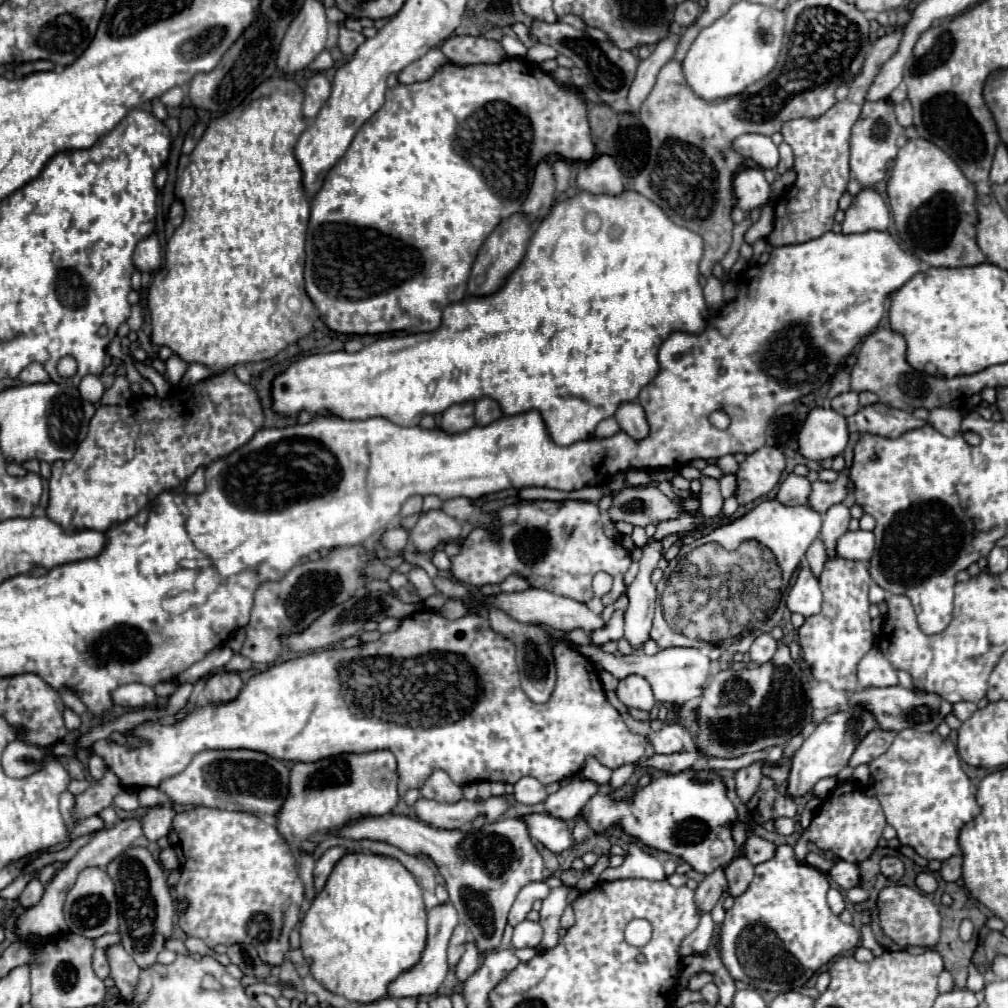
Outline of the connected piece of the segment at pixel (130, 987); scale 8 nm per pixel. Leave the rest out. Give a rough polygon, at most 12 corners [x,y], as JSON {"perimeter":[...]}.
{"perimeter":[[121,943],[107,947],[111,979],[131,1003],[141,969]]}

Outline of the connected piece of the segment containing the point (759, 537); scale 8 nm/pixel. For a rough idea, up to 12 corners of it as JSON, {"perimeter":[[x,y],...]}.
{"perimeter":[[763,501],[683,545],[735,549],[755,537],[775,553],[784,592],[823,517],[809,505]]}

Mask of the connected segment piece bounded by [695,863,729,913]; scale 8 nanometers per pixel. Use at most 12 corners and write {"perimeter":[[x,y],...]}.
{"perimeter":[[727,863],[707,875],[695,889],[703,913],[727,891]]}

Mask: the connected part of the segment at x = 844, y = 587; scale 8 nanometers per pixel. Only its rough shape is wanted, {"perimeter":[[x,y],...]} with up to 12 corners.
{"perimeter":[[827,559],[799,629],[817,681],[857,687],[873,647],[869,563]]}

